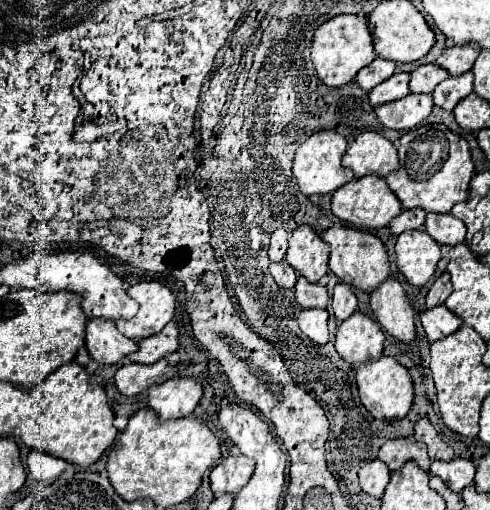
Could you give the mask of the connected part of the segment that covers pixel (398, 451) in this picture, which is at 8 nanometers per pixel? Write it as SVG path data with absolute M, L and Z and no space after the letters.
M392 439L386 441L380 451L378 451L378 459L384 461L390 471L396 471L398 467L402 467L408 461L414 461L420 469L424 469L426 473L430 471L430 457L426 453L426 445L420 441L410 441L410 439Z

